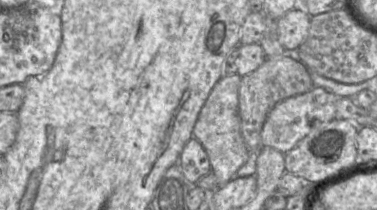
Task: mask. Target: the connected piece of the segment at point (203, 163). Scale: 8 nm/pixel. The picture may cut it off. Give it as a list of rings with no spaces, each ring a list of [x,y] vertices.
[[[194,137],[185,144],[178,164],[191,185],[195,185],[201,177],[211,172],[209,156],[202,144]]]

